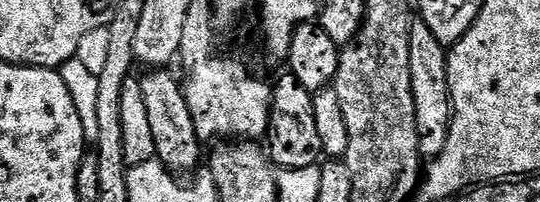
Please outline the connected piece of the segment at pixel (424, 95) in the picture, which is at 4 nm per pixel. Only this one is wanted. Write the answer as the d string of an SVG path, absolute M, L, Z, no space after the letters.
M420 19L410 22L408 35L408 67L412 75L412 103L416 103L416 139L418 140L418 156L422 159L433 159L444 151L444 143L448 143L450 120L454 114L454 105L450 102L448 87L448 49L441 45L428 31L428 27Z

